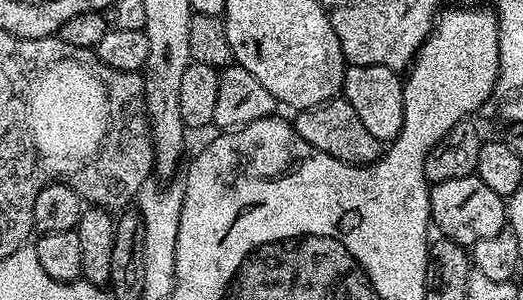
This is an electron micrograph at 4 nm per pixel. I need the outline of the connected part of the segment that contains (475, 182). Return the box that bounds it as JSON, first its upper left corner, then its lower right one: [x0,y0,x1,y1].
[430,176,507,246]

